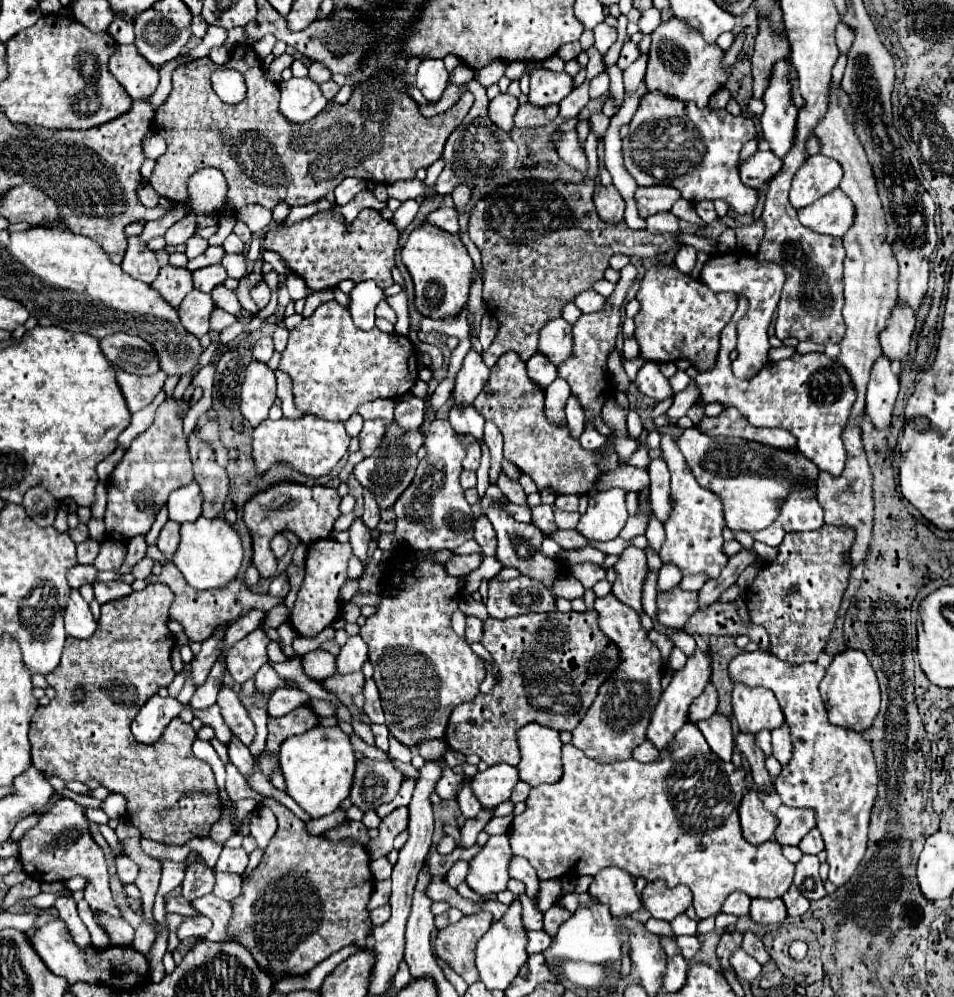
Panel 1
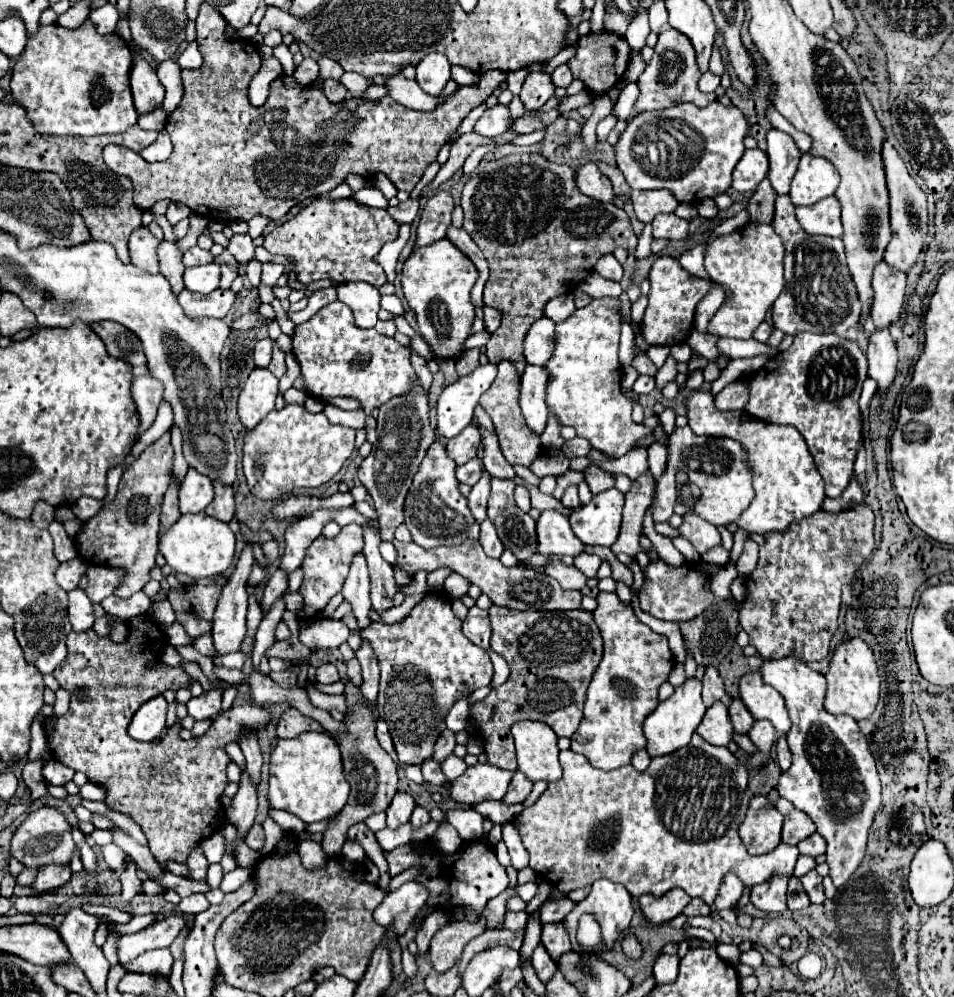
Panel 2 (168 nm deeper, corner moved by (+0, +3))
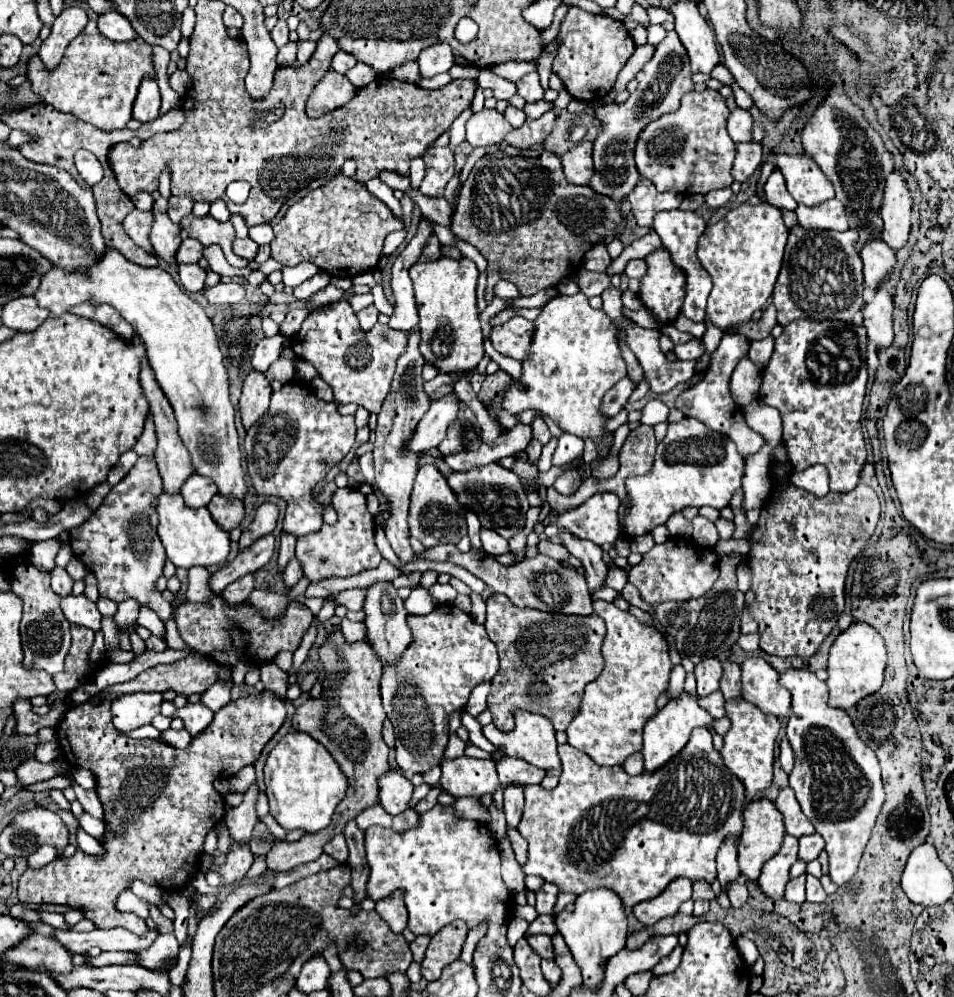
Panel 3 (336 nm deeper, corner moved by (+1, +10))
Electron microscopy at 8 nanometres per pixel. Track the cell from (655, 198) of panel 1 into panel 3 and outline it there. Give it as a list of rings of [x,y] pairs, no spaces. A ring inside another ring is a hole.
[[[639,179],[635,189],[629,193],[629,201],[631,201],[631,209],[635,213],[637,225],[641,227],[649,227],[653,223],[653,217],[657,211],[665,211],[665,209],[675,209],[681,203],[681,195],[675,191],[665,191],[659,193],[655,189],[655,185],[647,179]]]

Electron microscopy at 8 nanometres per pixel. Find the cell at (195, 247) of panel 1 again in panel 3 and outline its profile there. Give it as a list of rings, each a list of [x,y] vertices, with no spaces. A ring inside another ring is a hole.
[[[187,215],[183,221],[181,221],[181,227],[189,233],[189,237],[201,241],[205,247],[209,247],[211,243],[217,243],[221,245],[227,261],[241,269],[241,267],[247,267],[251,263],[251,259],[243,259],[239,255],[233,253],[231,249],[231,243],[235,239],[235,231],[233,231],[233,225],[227,221],[227,223],[219,223],[215,221],[211,215],[207,217],[193,217],[193,215]]]

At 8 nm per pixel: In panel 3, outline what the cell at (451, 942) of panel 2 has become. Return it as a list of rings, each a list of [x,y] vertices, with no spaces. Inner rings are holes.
[[[453,921],[431,937],[425,959],[421,963],[421,975],[427,981],[435,981],[443,971],[443,967],[459,959],[467,931],[469,927],[465,925],[465,921]]]

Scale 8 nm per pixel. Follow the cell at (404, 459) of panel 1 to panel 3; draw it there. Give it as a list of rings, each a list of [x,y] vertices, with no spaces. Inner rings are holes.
[[[413,329],[409,333],[409,345],[403,353],[403,357],[399,357],[397,361],[397,371],[391,383],[391,391],[387,393],[383,407],[377,415],[377,429],[375,429],[375,449],[373,449],[373,457],[375,457],[375,485],[373,489],[379,491],[381,495],[385,495],[387,503],[389,503],[389,517],[385,519],[385,533],[387,539],[393,547],[393,551],[397,553],[397,557],[407,563],[411,561],[411,545],[407,541],[409,537],[409,527],[407,527],[407,509],[409,509],[409,497],[411,497],[411,485],[415,479],[415,473],[419,471],[419,459],[423,457],[423,453],[409,453],[407,451],[407,443],[411,441],[413,433],[415,433],[415,425],[421,421],[421,417],[425,415],[425,411],[429,409],[429,397],[423,391],[423,377],[421,377],[421,367],[423,367],[425,359],[419,353],[419,331]]]

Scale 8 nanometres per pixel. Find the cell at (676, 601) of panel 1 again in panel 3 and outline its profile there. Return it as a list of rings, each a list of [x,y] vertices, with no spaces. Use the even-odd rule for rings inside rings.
[[[671,539],[655,545],[643,561],[629,571],[629,581],[639,589],[641,599],[649,605],[665,601],[689,601],[705,595],[719,577],[719,563],[713,551],[695,545],[691,539]]]

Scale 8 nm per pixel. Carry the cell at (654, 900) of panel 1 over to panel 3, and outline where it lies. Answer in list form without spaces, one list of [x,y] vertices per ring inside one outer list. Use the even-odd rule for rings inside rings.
[[[675,879],[659,897],[637,903],[633,907],[633,913],[641,923],[655,925],[659,919],[675,915],[679,905],[687,899],[691,899],[691,881]]]

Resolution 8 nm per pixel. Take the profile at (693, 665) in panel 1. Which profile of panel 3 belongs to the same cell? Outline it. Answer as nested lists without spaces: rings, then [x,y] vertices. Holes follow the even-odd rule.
[[[683,691],[677,699],[671,699],[663,709],[659,709],[647,723],[643,731],[643,757],[645,757],[645,771],[655,771],[659,765],[665,765],[675,753],[683,749],[689,741],[689,735],[695,727],[709,727],[713,719],[705,709],[699,707],[697,697]]]

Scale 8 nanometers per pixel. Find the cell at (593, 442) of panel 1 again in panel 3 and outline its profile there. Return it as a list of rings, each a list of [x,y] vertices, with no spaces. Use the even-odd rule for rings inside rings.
[[[563,433],[559,437],[559,445],[555,449],[555,455],[553,455],[553,465],[565,465],[565,463],[571,463],[575,459],[581,459],[583,457],[583,439],[573,435],[573,433]]]

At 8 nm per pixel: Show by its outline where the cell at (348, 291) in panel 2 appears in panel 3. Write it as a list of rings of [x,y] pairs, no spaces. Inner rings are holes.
[[[371,305],[371,307],[365,307],[363,311],[359,311],[357,313],[357,317],[359,317],[359,323],[361,323],[361,329],[371,329],[375,323],[377,323],[377,315],[379,315],[379,311],[375,309],[375,305]]]

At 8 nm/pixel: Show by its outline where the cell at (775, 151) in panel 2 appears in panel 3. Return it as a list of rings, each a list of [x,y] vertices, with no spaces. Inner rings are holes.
[[[773,169],[773,173],[769,175],[769,179],[765,183],[765,197],[767,197],[767,203],[775,205],[775,207],[785,207],[785,209],[797,207],[795,199],[787,193],[785,177],[783,177],[781,169]]]

